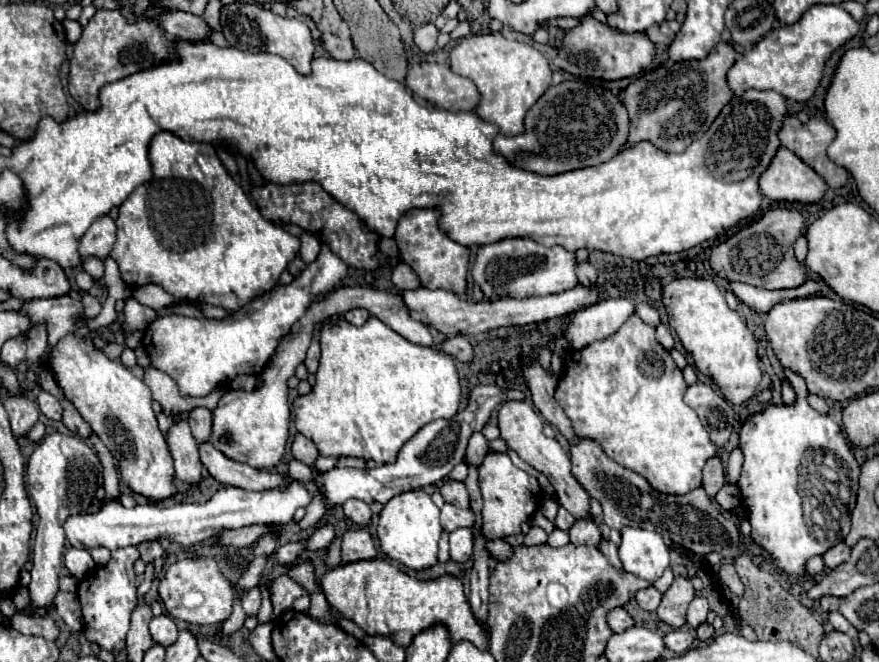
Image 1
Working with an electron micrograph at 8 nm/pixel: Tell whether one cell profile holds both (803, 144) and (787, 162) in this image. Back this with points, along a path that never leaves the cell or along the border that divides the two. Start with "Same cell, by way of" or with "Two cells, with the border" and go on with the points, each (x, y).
Two cells, with the border (781, 147), (791, 150), (798, 158), (804, 160), (810, 168), (813, 168), (820, 174), (831, 191)

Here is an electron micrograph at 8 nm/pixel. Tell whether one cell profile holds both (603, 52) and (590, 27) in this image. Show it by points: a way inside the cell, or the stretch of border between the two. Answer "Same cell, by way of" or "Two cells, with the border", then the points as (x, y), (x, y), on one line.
Same cell, by way of (591, 43)

